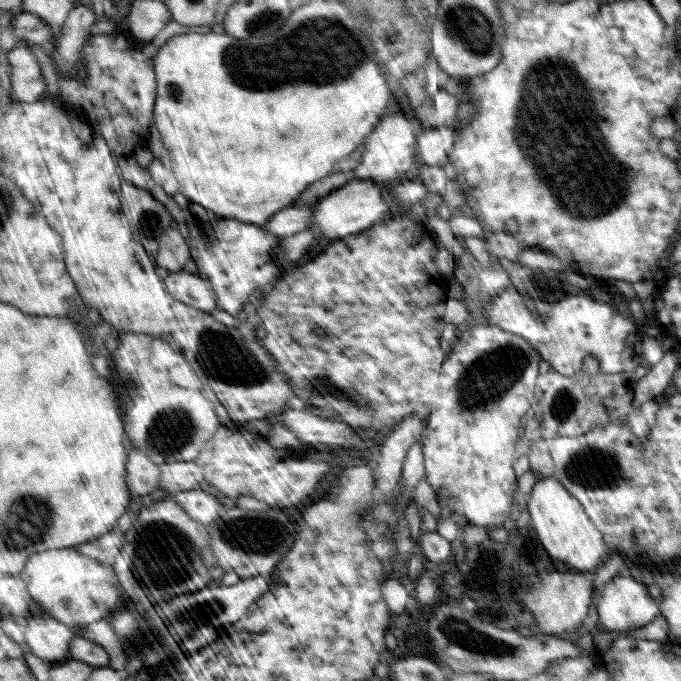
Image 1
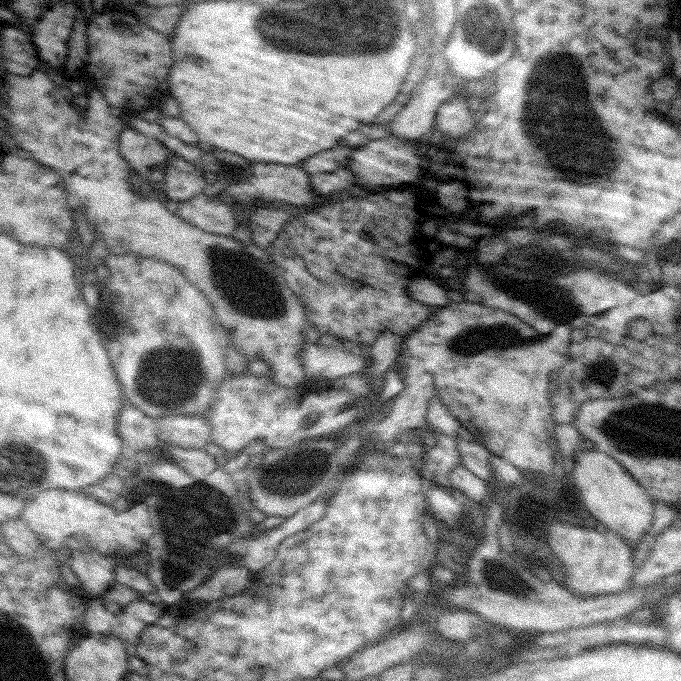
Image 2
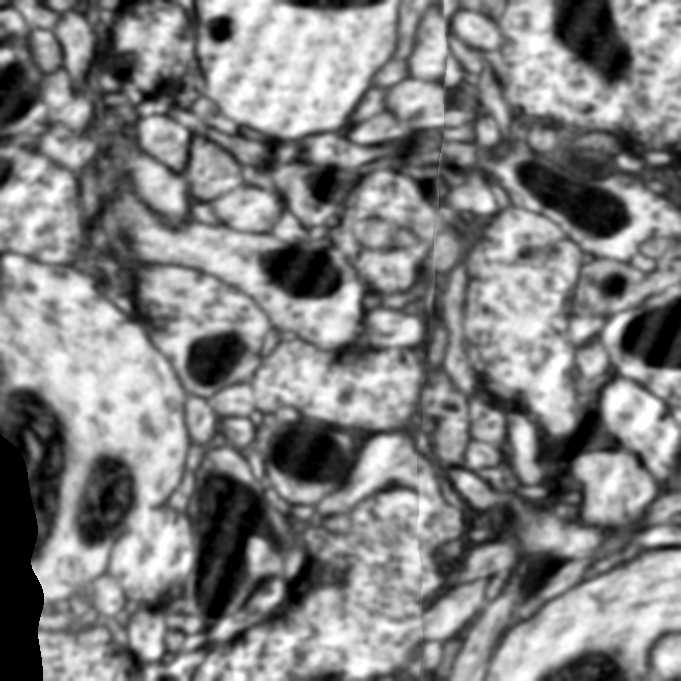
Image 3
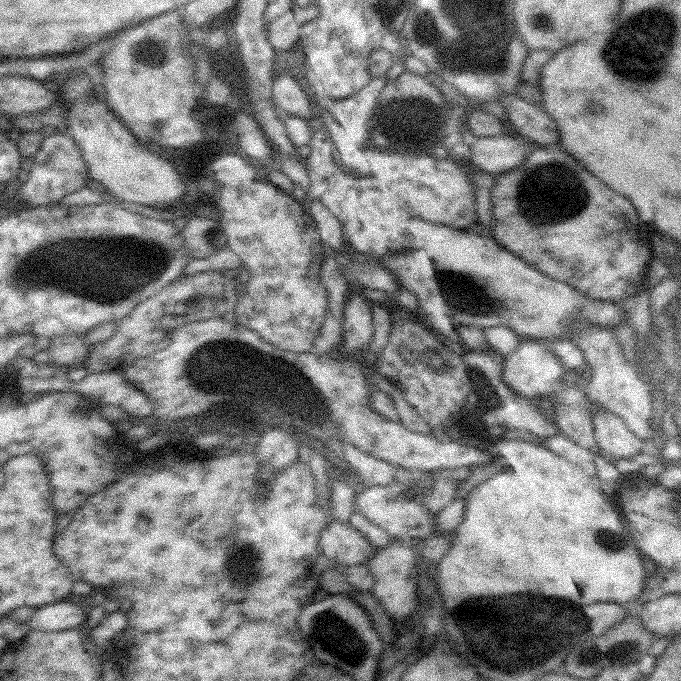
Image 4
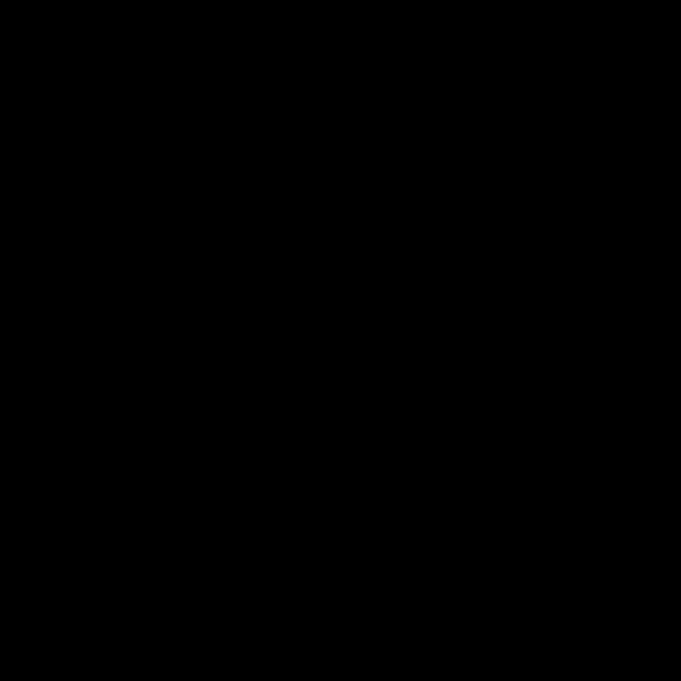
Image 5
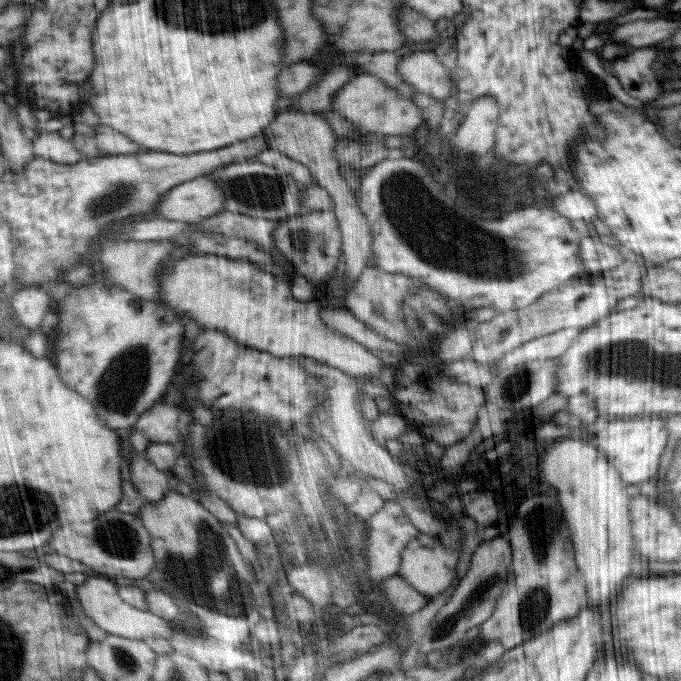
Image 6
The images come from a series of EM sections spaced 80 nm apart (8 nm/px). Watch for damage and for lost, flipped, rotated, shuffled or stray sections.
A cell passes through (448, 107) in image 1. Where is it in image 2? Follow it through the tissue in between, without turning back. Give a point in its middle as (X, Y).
(452, 116)

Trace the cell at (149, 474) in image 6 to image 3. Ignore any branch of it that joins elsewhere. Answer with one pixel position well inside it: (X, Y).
(201, 423)

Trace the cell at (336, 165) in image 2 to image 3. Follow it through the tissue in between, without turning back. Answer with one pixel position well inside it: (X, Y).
(373, 103)

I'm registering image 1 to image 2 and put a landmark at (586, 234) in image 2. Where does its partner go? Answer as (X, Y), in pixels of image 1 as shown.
(579, 259)

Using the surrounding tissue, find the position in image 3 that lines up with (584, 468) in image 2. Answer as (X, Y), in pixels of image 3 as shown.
(608, 390)

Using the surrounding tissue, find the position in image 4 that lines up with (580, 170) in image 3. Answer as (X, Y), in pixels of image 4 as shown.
(237, 406)

